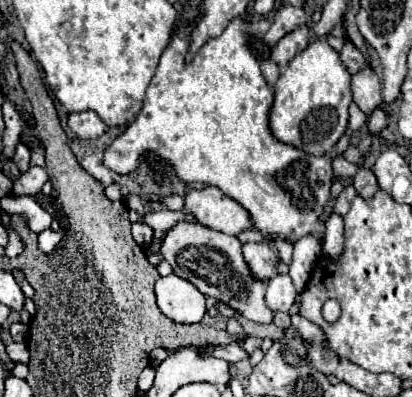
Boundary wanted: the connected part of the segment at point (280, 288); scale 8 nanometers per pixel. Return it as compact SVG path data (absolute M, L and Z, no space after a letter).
M276 274L266 288L266 306L272 312L288 312L294 304L296 288L288 274Z

